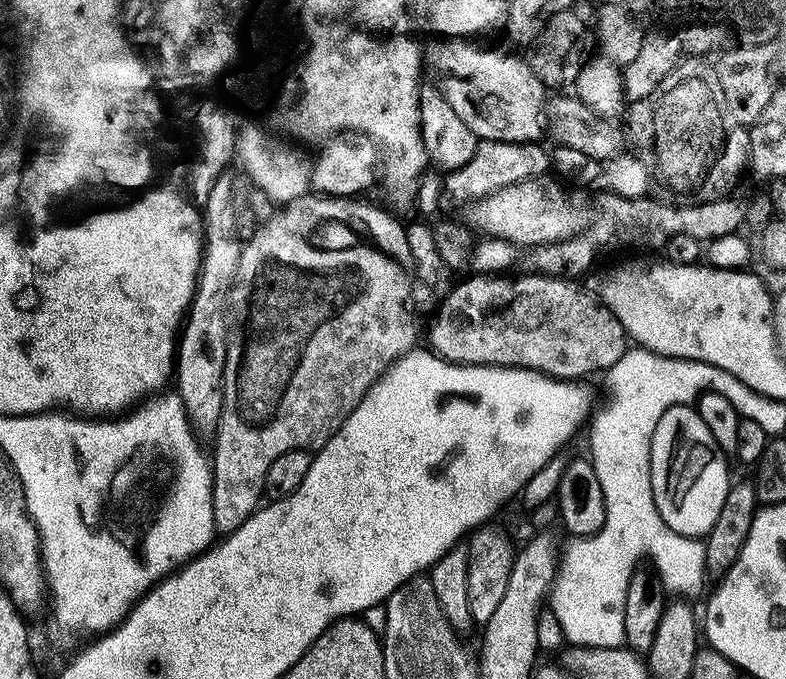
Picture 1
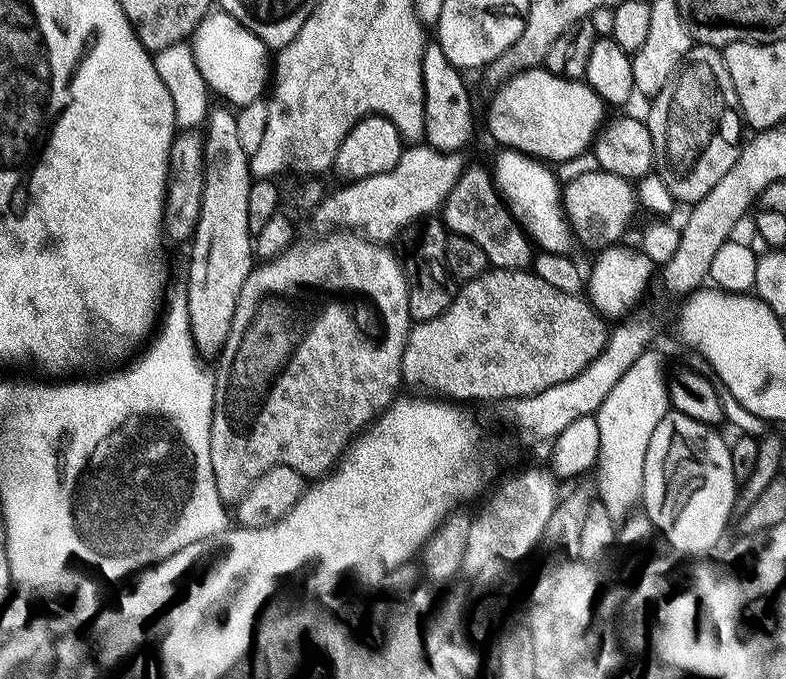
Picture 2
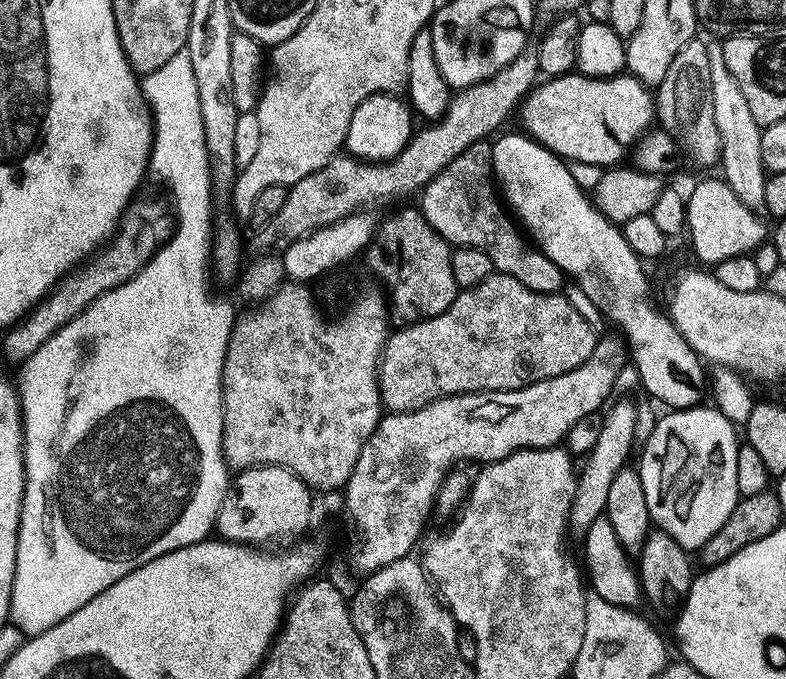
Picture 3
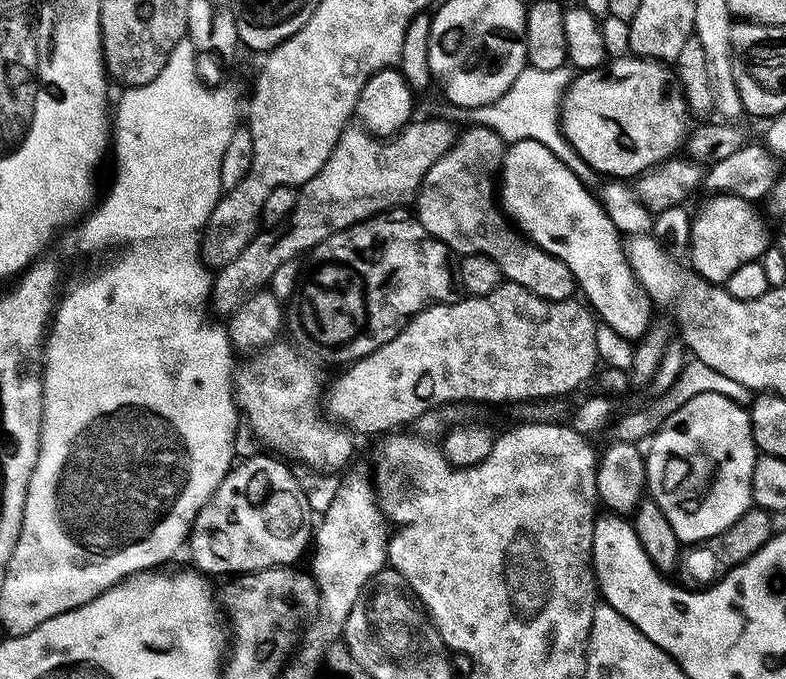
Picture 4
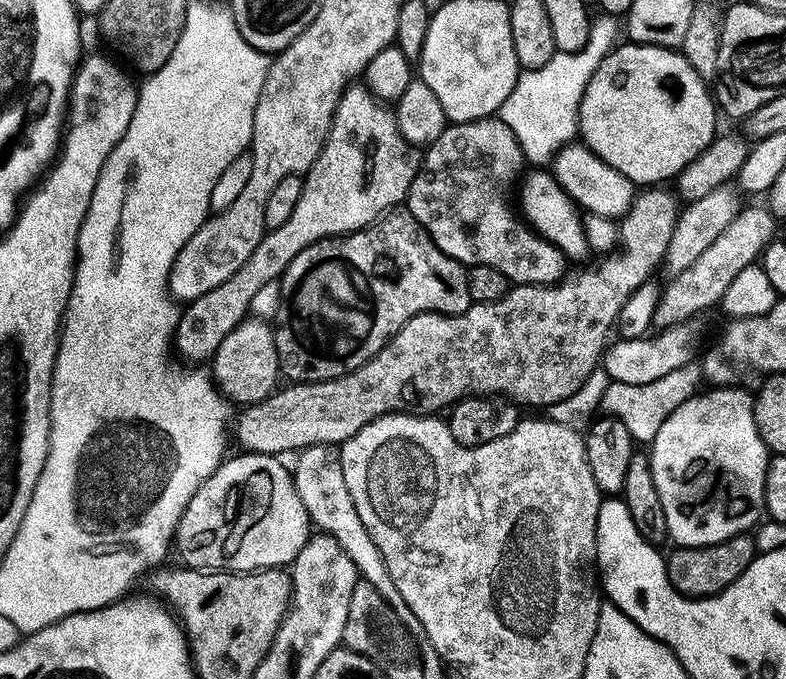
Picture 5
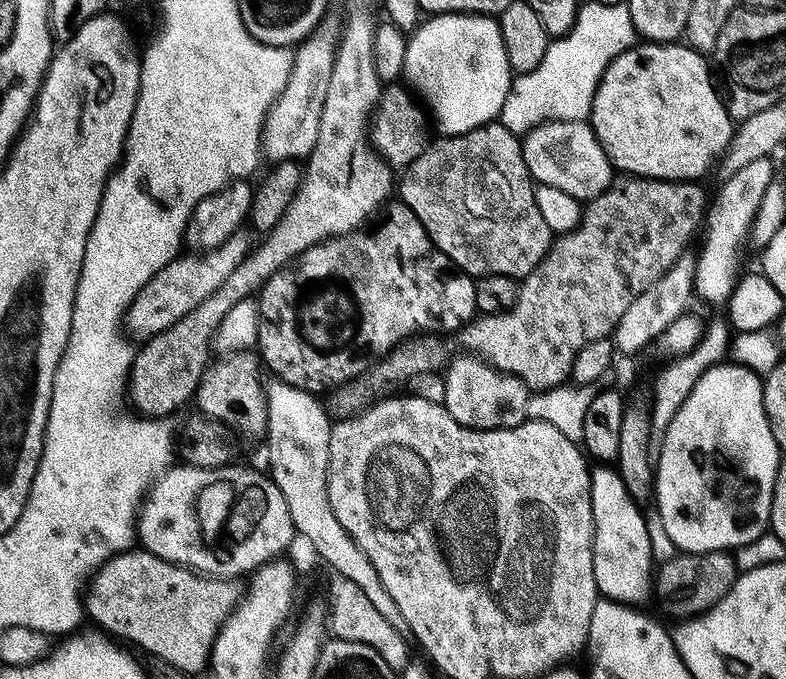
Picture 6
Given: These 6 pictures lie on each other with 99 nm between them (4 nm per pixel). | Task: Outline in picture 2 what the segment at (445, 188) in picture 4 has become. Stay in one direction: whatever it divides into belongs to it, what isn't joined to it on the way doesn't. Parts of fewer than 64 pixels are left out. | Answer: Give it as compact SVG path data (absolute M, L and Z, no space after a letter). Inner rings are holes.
M465 167L464 173L454 182L450 194L442 205L442 223L451 235L466 236L486 250L486 258L493 268L527 269L533 263L534 244L509 212L500 192L497 191L493 173L486 167Z

